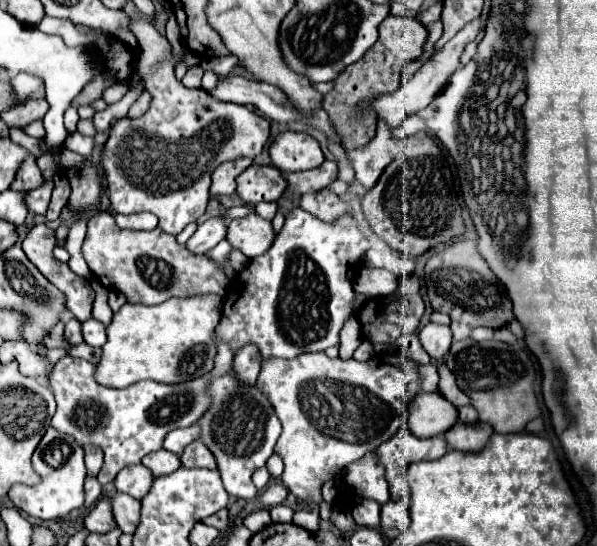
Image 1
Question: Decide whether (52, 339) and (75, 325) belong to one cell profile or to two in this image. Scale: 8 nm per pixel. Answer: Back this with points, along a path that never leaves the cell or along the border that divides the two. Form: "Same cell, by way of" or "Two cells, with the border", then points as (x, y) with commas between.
Two cells, with the border (65, 320), (63, 336), (64, 339), (70, 344), (70, 347)

